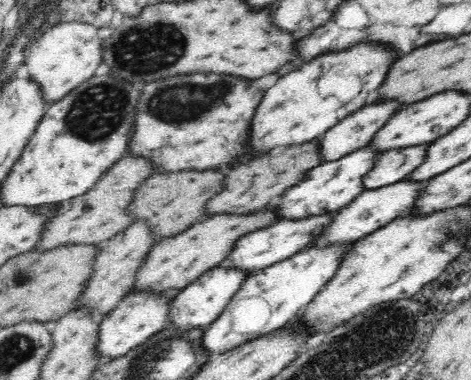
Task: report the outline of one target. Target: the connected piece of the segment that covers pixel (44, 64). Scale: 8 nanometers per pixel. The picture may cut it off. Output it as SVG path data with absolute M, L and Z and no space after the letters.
M76 21L54 25L48 28L40 38L36 38L27 53L28 78L34 84L38 84L42 100L48 105L59 102L65 95L83 84L88 78L91 78L96 68L103 61L102 48L100 47L102 47L102 32L92 25L83 25L82 23L76 23Z

